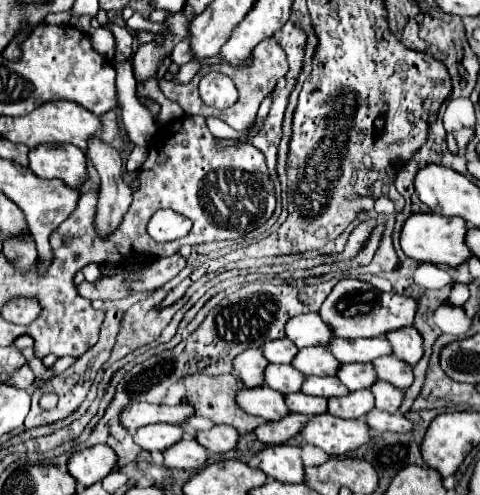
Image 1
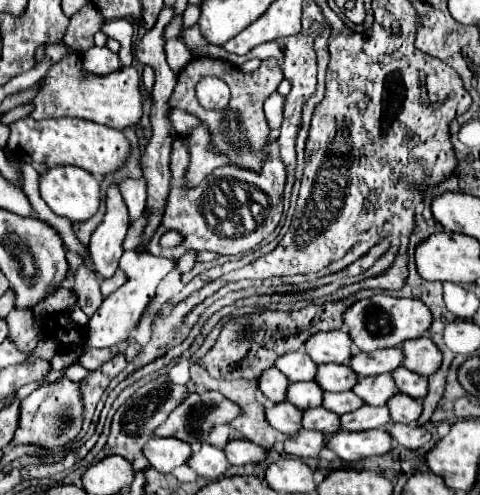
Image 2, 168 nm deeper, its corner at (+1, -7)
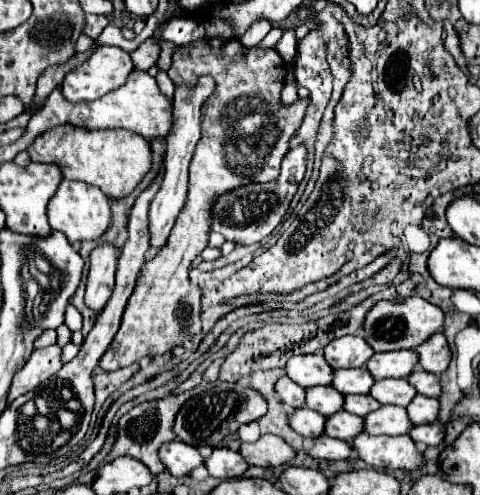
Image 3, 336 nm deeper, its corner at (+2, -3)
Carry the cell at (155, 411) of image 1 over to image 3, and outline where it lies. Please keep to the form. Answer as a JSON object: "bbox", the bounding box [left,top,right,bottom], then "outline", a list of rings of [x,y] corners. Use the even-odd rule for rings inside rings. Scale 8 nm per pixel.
{"bbox":[174,384,268,448],"outline":[[[218,384],[194,398],[190,398],[182,410],[176,416],[176,424],[174,424],[174,432],[176,436],[190,444],[190,446],[210,446],[216,448],[220,446],[220,442],[232,434],[238,432],[238,428],[242,424],[254,422],[258,420],[262,414],[268,412],[268,404],[266,398],[260,392],[254,392],[252,388],[246,388],[242,384]]]}

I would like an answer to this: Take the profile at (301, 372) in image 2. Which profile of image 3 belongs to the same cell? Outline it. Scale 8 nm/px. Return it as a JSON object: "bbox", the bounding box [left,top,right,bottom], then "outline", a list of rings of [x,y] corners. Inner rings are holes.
{"bbox":[286,354,334,388],"outline":[[[324,354],[292,356],[286,364],[286,372],[302,388],[330,386],[330,380],[334,378],[334,370],[330,364],[326,364]]]}

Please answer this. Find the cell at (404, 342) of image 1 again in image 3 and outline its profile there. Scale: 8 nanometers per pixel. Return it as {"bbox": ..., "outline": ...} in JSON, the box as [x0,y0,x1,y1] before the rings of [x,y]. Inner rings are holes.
{"bbox":[416,332,452,374],"outline":[[[444,332],[434,334],[430,340],[426,340],[426,344],[420,344],[416,352],[420,356],[420,366],[432,374],[442,374],[452,358]]]}

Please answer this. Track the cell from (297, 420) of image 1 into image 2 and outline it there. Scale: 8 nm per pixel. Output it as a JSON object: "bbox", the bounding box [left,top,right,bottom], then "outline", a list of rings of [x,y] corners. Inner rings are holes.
{"bbox":[283,428,325,456],"outline":[[[305,428],[287,438],[283,444],[283,450],[295,456],[319,456],[321,448],[325,448],[325,436],[321,432],[311,432]]]}

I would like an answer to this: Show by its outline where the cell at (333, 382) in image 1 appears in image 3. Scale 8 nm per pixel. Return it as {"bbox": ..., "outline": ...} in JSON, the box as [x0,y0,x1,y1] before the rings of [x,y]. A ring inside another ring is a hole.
{"bbox":[344,396,382,416],"outline":[[[346,396],[344,402],[344,410],[356,414],[356,416],[366,416],[374,410],[378,410],[382,404],[378,400],[374,400],[372,396]]]}

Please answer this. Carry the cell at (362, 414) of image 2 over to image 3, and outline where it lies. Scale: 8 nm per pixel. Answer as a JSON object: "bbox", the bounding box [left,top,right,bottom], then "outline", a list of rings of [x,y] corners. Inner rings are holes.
{"bbox":[364,406,414,436],"outline":[[[382,406],[376,412],[364,416],[368,434],[386,434],[386,436],[404,436],[414,426],[406,416],[406,408],[402,406]]]}

